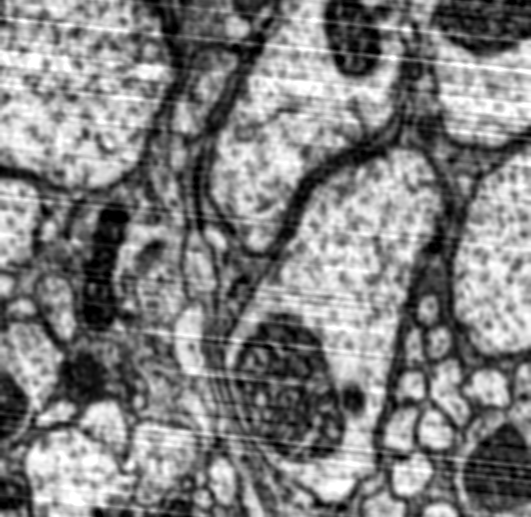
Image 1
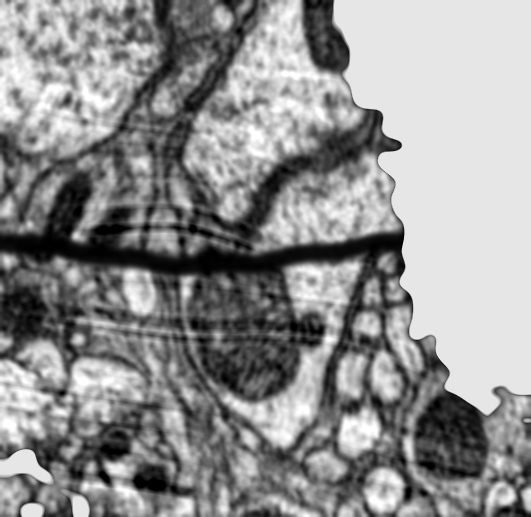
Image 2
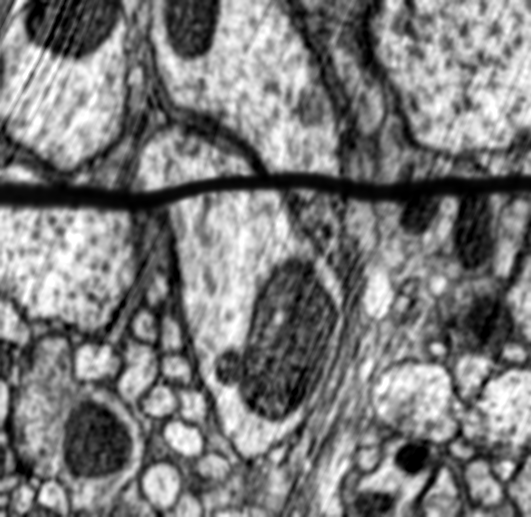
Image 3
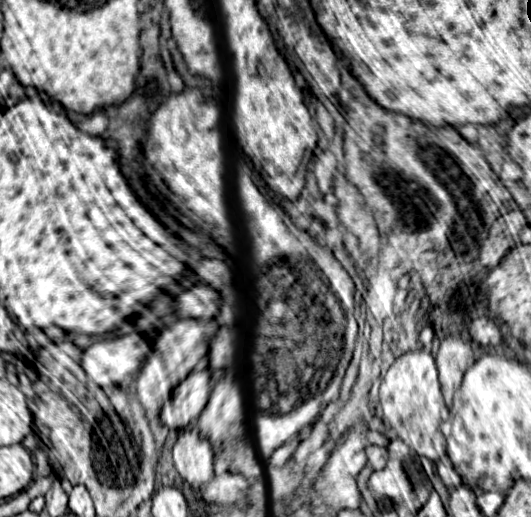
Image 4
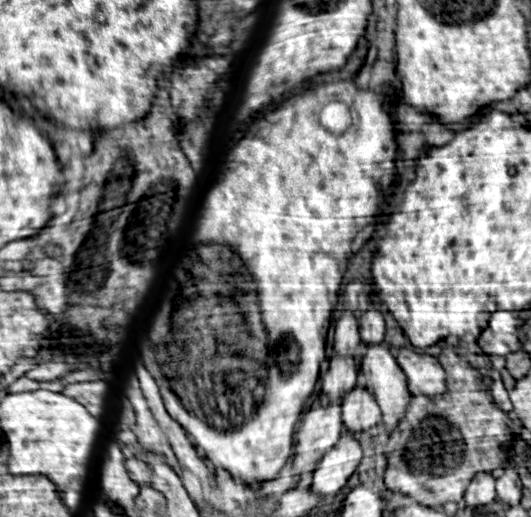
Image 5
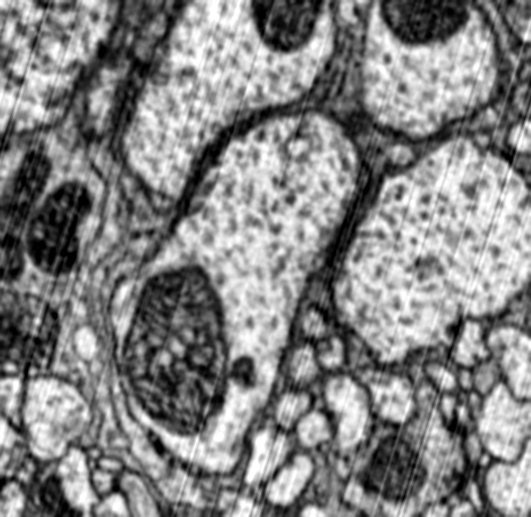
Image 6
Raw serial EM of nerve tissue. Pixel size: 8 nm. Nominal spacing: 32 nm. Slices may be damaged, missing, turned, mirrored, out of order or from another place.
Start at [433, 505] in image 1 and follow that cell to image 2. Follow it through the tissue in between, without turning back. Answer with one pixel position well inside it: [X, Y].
[384, 489]

